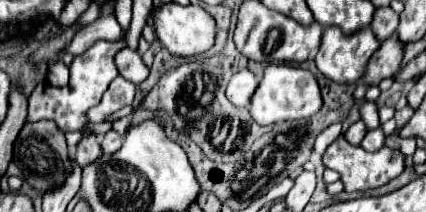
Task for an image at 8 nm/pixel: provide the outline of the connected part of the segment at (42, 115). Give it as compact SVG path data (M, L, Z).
M97 41L93 43L83 55L77 55L69 67L71 71L71 79L67 87L55 87L47 81L41 81L33 93L29 95L29 113L27 113L27 123L35 123L35 121L55 121L61 133L69 133L69 131L83 131L83 127L89 123L87 119L87 111L91 107L95 107L103 93L107 91L109 83L119 75L115 65L113 65L113 53L117 53L117 49L125 47L123 41L111 43L111 41Z

